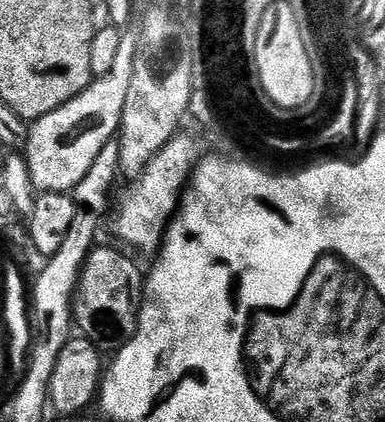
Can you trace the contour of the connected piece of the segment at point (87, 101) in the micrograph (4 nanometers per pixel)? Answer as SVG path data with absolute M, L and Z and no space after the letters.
M131 32L122 33L121 43L115 56L111 72L102 78L94 78L93 83L79 96L67 100L55 112L47 112L37 122L29 126L29 136L25 139L23 155L29 166L30 180L38 191L59 190L72 192L79 180L87 176L91 164L95 164L95 156L103 149L103 144L114 141L121 129L121 117L123 116L123 104L127 104L127 92L131 88L131 75L135 73L135 56L137 55L137 34Z

